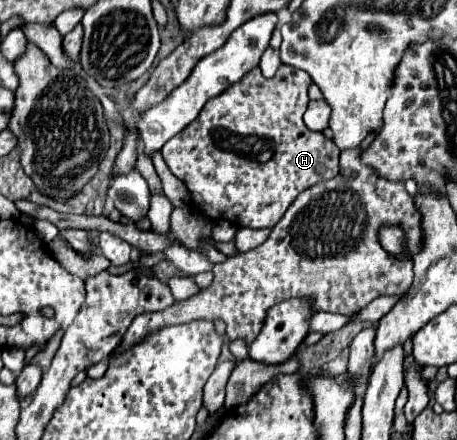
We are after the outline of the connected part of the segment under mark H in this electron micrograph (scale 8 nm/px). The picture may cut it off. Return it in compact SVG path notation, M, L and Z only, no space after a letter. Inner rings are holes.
M285 64L273 78L265 78L259 68L253 68L237 84L209 100L201 114L161 148L169 170L187 184L193 204L209 220L225 218L235 226L273 228L303 190L339 174L339 148L321 132L311 132L303 122L309 84L309 74Z

